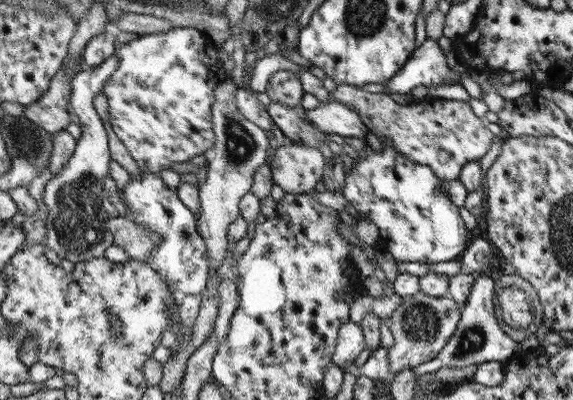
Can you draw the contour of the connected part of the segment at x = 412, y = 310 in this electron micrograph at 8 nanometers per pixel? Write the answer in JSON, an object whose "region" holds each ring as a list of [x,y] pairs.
{"region":[[[422,291],[416,292],[412,296],[401,296],[400,306],[390,316],[389,329],[394,335],[394,345],[389,348],[389,365],[390,365],[390,380],[392,382],[395,374],[401,371],[404,367],[416,368],[420,363],[431,361],[444,346],[447,346],[448,342],[452,338],[452,334],[456,332],[458,322],[460,321],[462,312],[462,306],[455,300],[452,300],[450,296],[436,297],[428,294],[424,294]]]}

